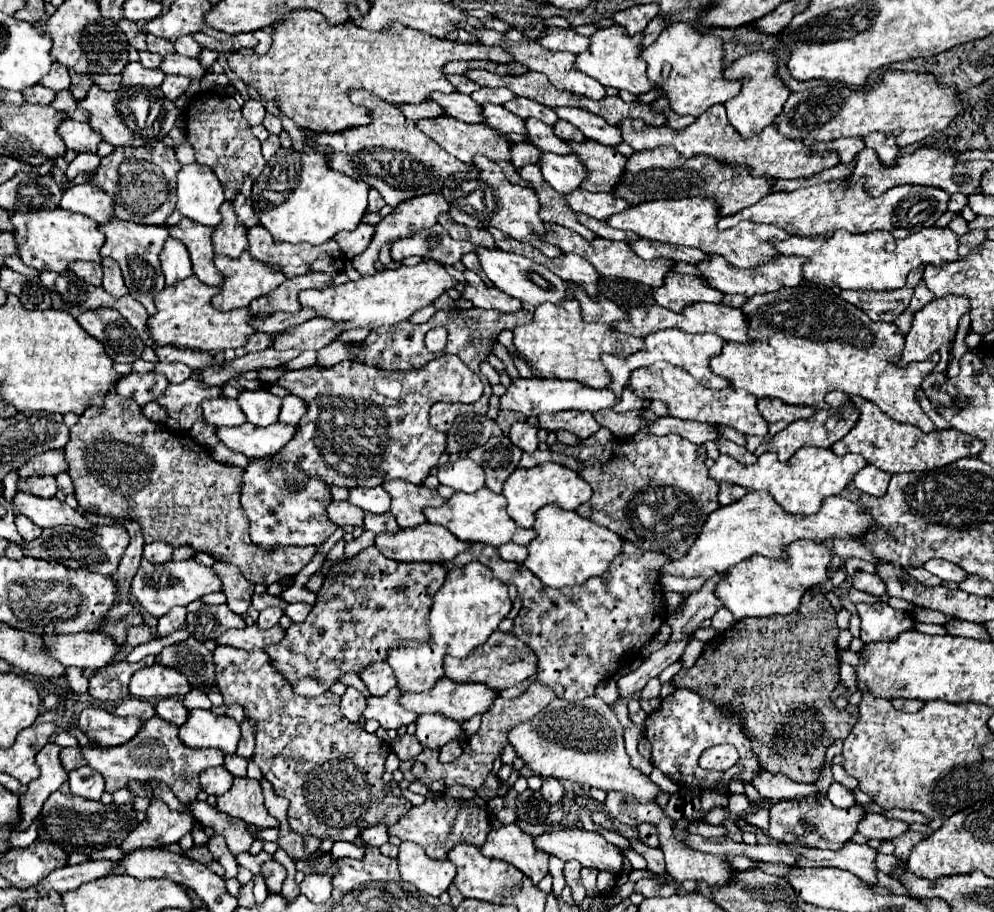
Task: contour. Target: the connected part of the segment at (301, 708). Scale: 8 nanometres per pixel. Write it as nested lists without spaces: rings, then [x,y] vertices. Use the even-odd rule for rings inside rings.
[[[216,648],[216,684],[224,696],[224,704],[240,704],[248,720],[256,724],[256,748],[252,760],[260,766],[264,778],[274,786],[276,794],[284,794],[290,800],[288,824],[300,836],[316,836],[320,840],[346,840],[354,842],[368,826],[384,824],[392,826],[412,804],[404,796],[394,796],[390,786],[382,782],[384,760],[390,754],[390,746],[378,740],[376,734],[368,734],[358,724],[352,724],[340,714],[340,696],[324,692],[316,698],[298,696],[284,674],[276,670],[264,650],[236,650]]]

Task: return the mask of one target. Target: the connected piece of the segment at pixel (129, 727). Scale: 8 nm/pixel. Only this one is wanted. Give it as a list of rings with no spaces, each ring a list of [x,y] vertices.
[[[88,706],[78,716],[78,728],[90,738],[92,744],[116,746],[128,742],[138,730],[142,720],[136,718],[120,718],[102,708]]]

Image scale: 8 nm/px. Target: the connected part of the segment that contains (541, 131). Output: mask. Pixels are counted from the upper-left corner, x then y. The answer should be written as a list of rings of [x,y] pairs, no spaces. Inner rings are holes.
[[[524,120],[526,122],[526,142],[536,146],[538,150],[554,152],[554,154],[570,154],[572,150],[564,140],[560,140],[554,132],[552,126],[540,122],[540,120]]]

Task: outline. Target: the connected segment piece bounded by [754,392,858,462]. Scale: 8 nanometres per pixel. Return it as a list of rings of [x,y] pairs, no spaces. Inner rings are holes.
[[[828,392],[828,404],[830,404],[828,410],[816,410],[808,420],[796,420],[796,422],[792,422],[788,428],[784,428],[782,432],[778,432],[772,440],[760,444],[754,454],[760,456],[760,454],[764,454],[764,452],[776,452],[778,458],[780,458],[782,462],[786,462],[786,460],[790,460],[792,454],[794,454],[798,448],[802,448],[802,446],[830,448],[834,442],[838,442],[842,436],[846,436],[848,430],[856,424],[858,412],[854,412],[854,410],[850,412],[850,398],[848,398],[844,392]],[[842,408],[848,410],[848,418],[844,418]],[[830,418],[834,418],[834,430],[828,428],[828,420],[830,420]]]

